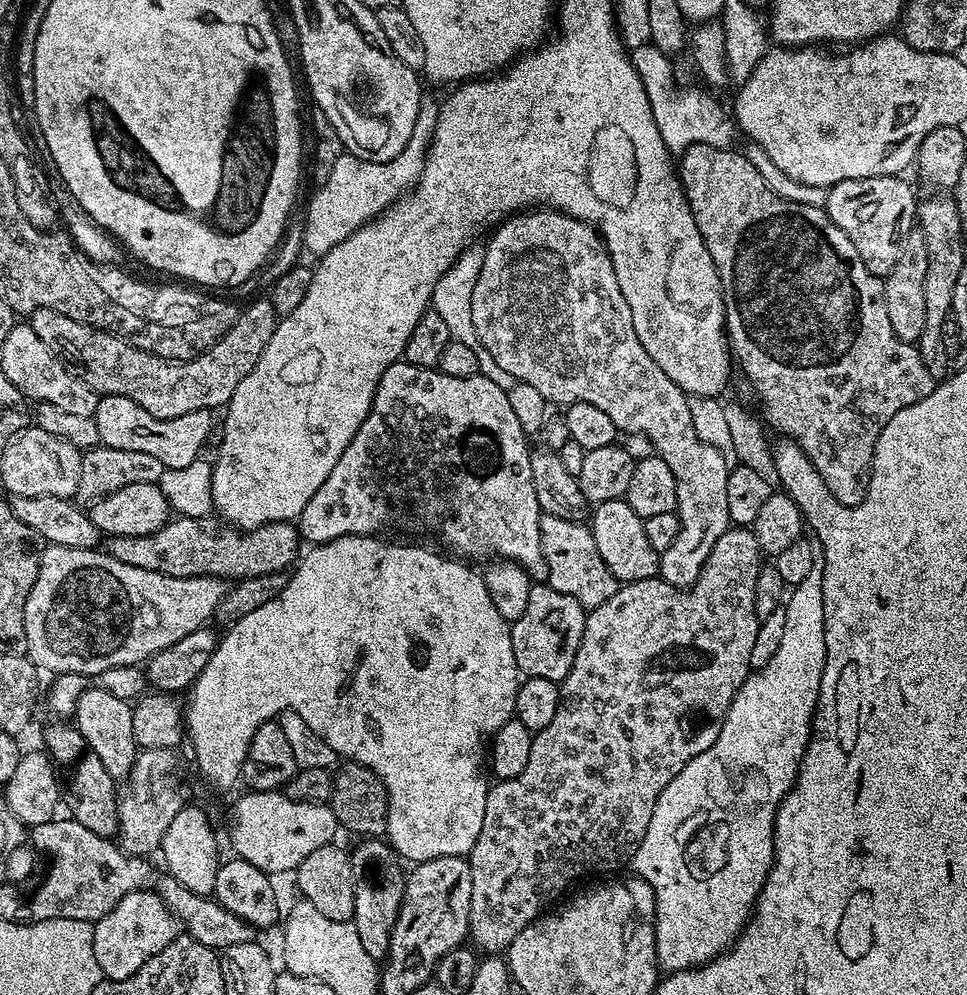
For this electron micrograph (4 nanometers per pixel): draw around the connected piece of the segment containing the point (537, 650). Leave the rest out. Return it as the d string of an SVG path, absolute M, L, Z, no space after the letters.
M547 582L533 583L526 610L510 624L514 662L521 673L525 677L564 680L570 674L570 666L574 666L574 654L578 654L582 642L585 615L586 609L570 594L554 590Z

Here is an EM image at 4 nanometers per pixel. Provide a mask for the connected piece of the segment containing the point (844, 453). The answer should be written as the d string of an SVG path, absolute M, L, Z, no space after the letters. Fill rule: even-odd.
M709 144L687 145L684 157L679 157L678 171L680 182L684 186L684 193L690 202L690 210L694 214L694 222L698 222L698 234L702 234L702 242L706 242L706 250L710 250L710 258L714 258L714 266L718 266L718 278L722 282L724 291L724 327L728 334L728 342L732 350L735 363L744 371L746 379L752 383L760 404L764 407L763 419L767 427L781 432L781 437L792 440L806 454L811 471L817 472L826 482L830 494L838 498L846 506L853 508L866 498L866 490L870 486L872 477L872 459L874 446L878 442L878 434L898 414L898 410L906 410L906 406L914 406L914 402L922 402L937 386L926 370L925 363L916 344L907 344L894 334L894 326L890 326L890 314L886 314L886 298L884 297L883 279L870 270L866 270L866 262L858 258L858 250L854 250L854 242L834 226L824 208L806 206L802 202L790 202L782 198L754 170L754 166L743 151L731 152L727 146L715 148Z

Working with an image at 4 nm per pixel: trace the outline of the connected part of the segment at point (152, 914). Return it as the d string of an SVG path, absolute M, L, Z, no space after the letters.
M156 891L131 892L122 898L122 902L118 902L118 906L114 906L114 910L110 910L110 914L92 924L94 958L98 958L100 971L107 979L130 978L130 974L146 966L158 950L166 950L166 946L170 946L170 942L174 942L181 932L180 921Z

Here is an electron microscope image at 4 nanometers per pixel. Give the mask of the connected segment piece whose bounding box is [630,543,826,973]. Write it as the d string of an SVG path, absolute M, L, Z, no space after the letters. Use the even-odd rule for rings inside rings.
M818 543L812 544L813 565L810 574L798 582L791 589L790 595L786 600L784 613L786 614L786 631L782 633L782 643L778 645L778 651L766 666L749 671L748 677L742 682L738 694L734 694L734 702L730 702L728 714L723 722L723 736L720 736L716 748L712 752L704 752L702 762L706 768L696 768L696 766L686 766L677 774L676 777L662 790L660 801L654 806L654 814L650 814L650 826L646 826L646 838L638 846L636 853L632 855L630 868L635 875L642 877L654 890L654 902L656 903L656 963L661 971L665 973L677 972L694 968L699 964L704 964L719 956L720 953L727 951L733 941L744 931L744 925L752 919L752 913L756 906L756 900L760 896L761 888L765 884L766 878L773 864L773 824L776 815L772 813L772 804L777 807L780 803L776 800L760 800L756 792L752 792L752 776L744 776L744 744L808 744L812 737L812 716L816 712L818 702L818 690L822 686L822 670L826 662L826 634L824 633L824 607L822 606L822 574L824 573L824 551ZM746 810L748 820L740 820L740 811Z

